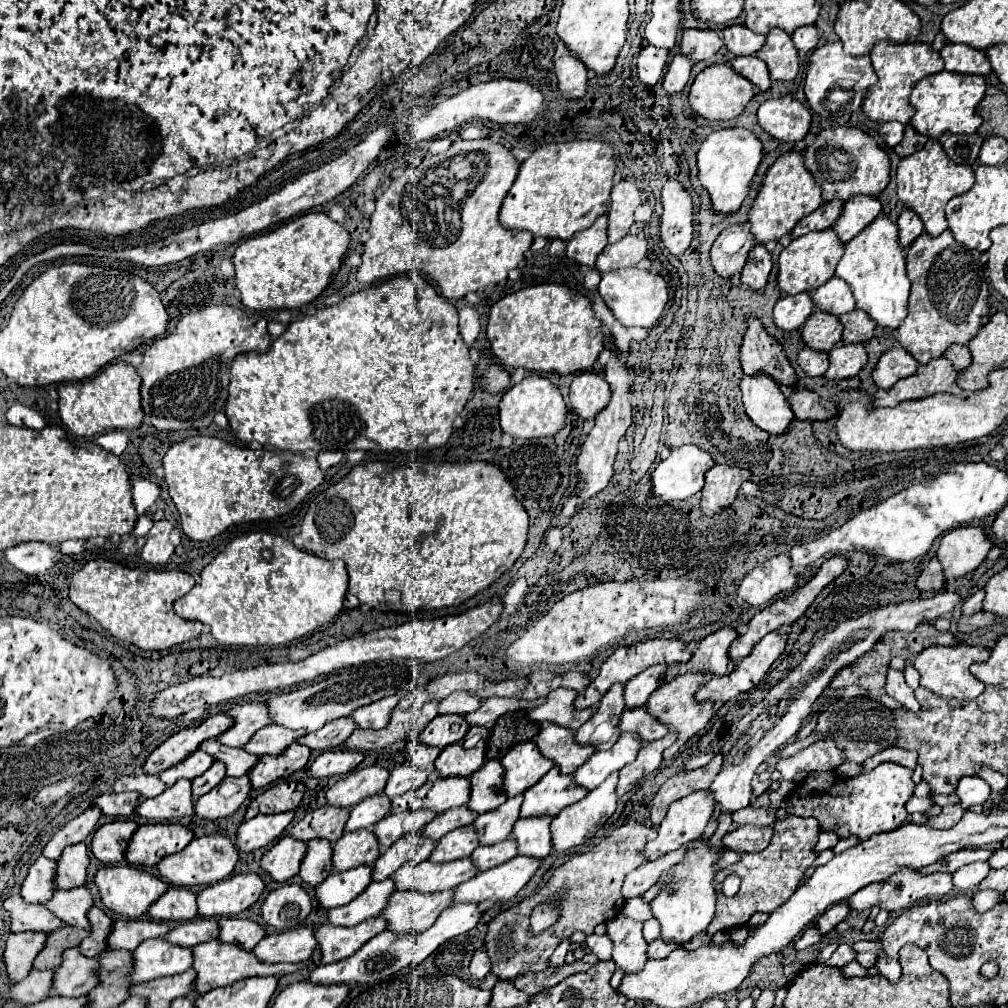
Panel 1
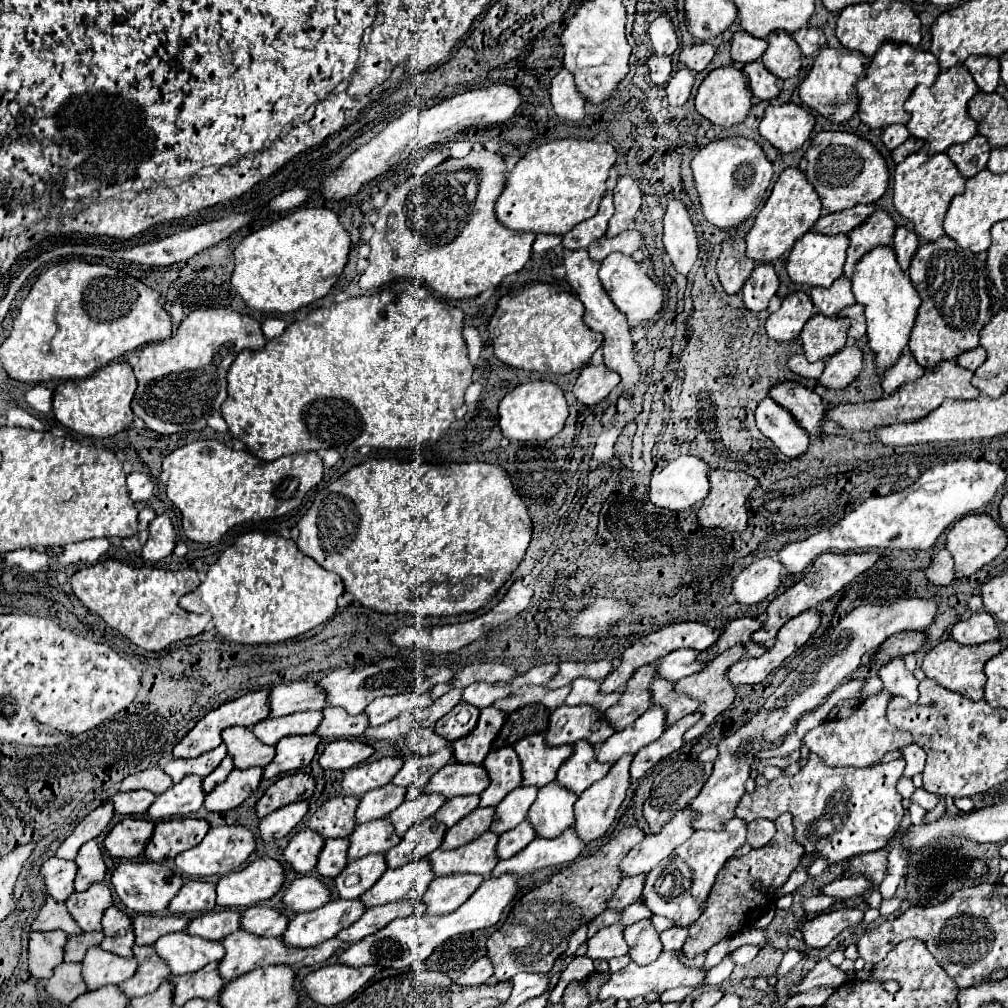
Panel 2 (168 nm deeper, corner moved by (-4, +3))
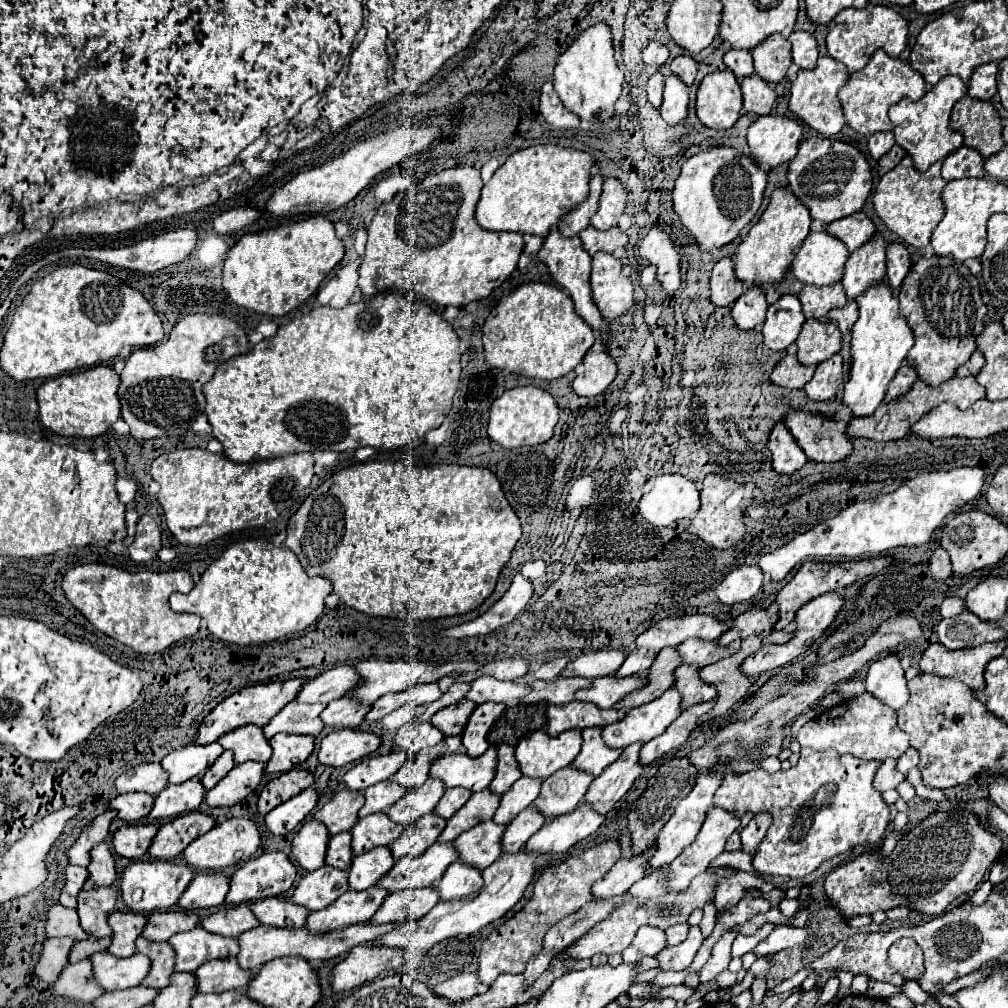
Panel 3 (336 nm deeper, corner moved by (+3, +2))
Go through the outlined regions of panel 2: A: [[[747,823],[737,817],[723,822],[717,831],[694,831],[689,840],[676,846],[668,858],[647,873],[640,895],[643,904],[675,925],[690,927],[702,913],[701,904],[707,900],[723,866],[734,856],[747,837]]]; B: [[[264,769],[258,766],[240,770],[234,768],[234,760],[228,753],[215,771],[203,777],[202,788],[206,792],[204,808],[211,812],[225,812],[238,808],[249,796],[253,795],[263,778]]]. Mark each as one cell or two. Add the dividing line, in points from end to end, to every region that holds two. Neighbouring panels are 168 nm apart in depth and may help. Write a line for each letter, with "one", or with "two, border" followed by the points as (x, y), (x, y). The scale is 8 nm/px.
A: one
B: two, border (234, 768), (222, 782), (206, 793)

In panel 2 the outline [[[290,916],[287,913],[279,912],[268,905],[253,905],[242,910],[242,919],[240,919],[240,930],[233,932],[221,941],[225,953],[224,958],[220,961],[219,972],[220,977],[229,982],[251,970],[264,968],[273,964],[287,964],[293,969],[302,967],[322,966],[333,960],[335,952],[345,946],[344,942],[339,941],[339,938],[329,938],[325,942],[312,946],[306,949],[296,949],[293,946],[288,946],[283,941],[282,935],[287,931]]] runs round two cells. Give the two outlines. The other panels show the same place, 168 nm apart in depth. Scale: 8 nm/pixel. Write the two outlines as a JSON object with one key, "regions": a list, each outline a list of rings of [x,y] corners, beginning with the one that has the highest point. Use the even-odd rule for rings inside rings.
{"regions":[[[[253,905],[242,910],[240,929],[259,937],[282,937],[287,931],[290,916],[268,905]]],[[[240,929],[233,932],[230,936],[227,936],[221,941],[223,944],[225,953],[224,958],[220,961],[219,972],[220,977],[229,982],[251,970],[257,968],[264,968],[273,964],[287,964],[293,969],[300,969],[302,967],[315,967],[317,965],[322,966],[333,960],[335,952],[345,946],[344,942],[339,941],[339,938],[329,938],[325,942],[318,944],[318,946],[312,946],[306,949],[296,949],[293,946],[288,946],[282,937],[259,937],[257,935],[251,935],[251,932]]]]}

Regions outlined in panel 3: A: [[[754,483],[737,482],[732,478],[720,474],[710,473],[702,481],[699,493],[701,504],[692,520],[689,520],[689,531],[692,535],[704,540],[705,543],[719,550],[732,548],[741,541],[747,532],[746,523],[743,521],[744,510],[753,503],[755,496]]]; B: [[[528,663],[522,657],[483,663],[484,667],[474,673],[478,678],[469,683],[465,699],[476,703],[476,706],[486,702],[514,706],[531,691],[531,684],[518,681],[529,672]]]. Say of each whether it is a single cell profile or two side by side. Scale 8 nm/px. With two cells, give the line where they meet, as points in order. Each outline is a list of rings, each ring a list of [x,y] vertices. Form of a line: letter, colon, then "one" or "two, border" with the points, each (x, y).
A: one
B: two, border (478, 677), (489, 675), (501, 680), (517, 681)

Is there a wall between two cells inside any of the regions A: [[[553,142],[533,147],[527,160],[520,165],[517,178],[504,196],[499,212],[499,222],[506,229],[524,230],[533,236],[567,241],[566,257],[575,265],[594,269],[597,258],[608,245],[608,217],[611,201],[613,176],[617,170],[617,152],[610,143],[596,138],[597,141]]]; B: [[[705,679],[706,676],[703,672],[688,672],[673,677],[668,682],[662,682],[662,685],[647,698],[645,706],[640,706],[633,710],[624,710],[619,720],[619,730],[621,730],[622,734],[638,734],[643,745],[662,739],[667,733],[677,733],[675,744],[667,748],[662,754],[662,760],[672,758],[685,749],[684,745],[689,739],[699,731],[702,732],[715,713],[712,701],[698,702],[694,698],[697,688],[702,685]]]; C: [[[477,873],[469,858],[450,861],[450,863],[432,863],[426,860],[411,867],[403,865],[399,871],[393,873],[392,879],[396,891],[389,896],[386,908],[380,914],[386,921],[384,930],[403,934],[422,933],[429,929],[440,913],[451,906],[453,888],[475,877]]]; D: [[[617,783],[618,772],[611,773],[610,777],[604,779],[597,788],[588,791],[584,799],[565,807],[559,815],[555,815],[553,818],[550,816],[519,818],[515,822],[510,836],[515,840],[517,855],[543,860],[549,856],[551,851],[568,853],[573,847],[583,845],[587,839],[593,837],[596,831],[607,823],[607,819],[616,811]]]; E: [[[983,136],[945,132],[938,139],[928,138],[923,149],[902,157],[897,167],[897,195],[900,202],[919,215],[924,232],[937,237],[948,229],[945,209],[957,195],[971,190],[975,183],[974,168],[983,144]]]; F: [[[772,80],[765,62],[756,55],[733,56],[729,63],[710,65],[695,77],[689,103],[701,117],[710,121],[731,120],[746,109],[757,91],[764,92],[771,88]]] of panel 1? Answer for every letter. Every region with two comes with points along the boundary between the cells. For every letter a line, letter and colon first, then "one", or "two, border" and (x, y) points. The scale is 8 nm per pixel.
A: two, border (605, 215), (601, 214), (567, 242)
B: two, border (644, 706), (653, 717), (667, 727), (669, 732)
C: two, border (452, 890), (447, 889), (438, 892), (418, 892), (413, 889), (396, 891)
D: two, border (552, 818), (549, 832), (551, 848), (553, 850)
E: two, border (938, 139), (944, 152), (952, 160), (961, 164), (970, 164), (974, 167)
F: two, border (730, 63), (730, 66), (742, 74), (757, 90)

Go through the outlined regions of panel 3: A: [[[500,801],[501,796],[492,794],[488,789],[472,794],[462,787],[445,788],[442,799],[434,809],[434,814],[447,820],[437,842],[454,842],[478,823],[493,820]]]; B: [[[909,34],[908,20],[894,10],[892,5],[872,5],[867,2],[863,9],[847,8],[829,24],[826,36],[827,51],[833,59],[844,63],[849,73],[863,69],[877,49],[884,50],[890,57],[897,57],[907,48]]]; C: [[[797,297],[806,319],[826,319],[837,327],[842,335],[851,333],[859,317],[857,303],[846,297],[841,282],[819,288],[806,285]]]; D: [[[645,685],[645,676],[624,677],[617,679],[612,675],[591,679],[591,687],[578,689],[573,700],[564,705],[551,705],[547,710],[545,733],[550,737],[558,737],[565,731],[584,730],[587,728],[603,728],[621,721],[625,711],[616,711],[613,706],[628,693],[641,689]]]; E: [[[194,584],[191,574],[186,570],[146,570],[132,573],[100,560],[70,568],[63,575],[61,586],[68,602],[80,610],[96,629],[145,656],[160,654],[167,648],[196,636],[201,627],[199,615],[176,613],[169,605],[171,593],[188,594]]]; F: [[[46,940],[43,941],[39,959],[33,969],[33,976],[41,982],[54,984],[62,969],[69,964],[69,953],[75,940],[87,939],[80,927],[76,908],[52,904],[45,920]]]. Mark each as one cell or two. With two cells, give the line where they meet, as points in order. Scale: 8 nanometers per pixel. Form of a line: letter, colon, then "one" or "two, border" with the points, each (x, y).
A: two, border (472, 794), (459, 809), (446, 819)
B: one
C: two, border (848, 298), (842, 306), (832, 308), (826, 314), (826, 318)
D: two, border (573, 700), (591, 702), (602, 708), (612, 708)
E: one
F: two, border (47, 938), (67, 936), (74, 940)

